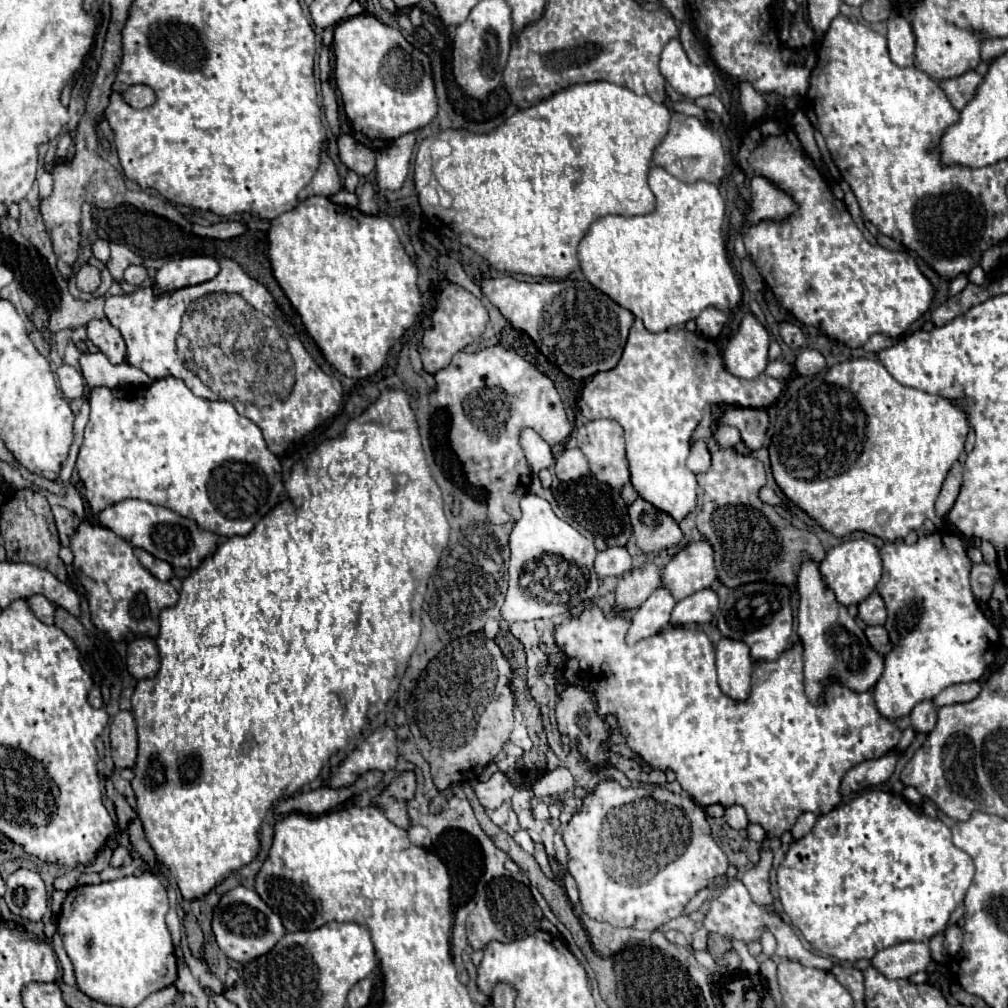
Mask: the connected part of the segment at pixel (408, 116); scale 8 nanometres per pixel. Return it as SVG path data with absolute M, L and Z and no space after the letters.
M357 15L335 27L333 39L335 53L335 83L345 103L347 119L353 127L353 137L369 149L389 145L393 139L399 139L405 133L423 129L437 115L435 87L431 79L431 65L425 53L411 47L399 29L393 29L373 15Z

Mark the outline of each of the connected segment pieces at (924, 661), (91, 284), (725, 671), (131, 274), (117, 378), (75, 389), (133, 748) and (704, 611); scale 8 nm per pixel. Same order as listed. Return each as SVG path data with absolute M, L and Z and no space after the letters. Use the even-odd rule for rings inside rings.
M935 531L927 537L919 537L915 545L891 541L885 543L879 551L883 559L883 577L877 585L877 593L887 605L885 629L889 633L893 649L885 655L885 669L873 689L873 697L879 713L883 713L887 719L909 715L919 701L933 699L949 685L979 681L985 669L995 659L995 649L999 647L1001 637L993 623L987 621L981 613L971 591L969 573L973 563L967 557L969 547L971 545L959 535Z
M89 263L81 265L81 269L77 271L75 277L77 277L77 287L81 291L87 291L87 293L93 293L99 287L99 281L101 281L99 279L99 269L89 265Z
M721 637L717 643L717 675L723 693L731 699L747 699L751 691L751 669L753 659L749 645Z
M131 265L131 267L125 271L125 281L131 283L131 285L141 285L145 279L147 279L147 269L145 269L145 267L135 267L135 265Z
M97 351L97 353L83 353L79 357L81 373L87 379L89 387L105 385L105 387L129 387L129 385L153 385L155 379L143 373L137 367L131 367L127 363L113 365L109 359Z
M63 363L57 369L57 379L59 379L59 387L67 399L79 399L83 395L83 377L73 367Z
M119 711L111 723L111 749L117 769L131 769L137 759L137 731L131 711Z
M713 589L697 591L681 599L673 613L671 625L689 625L689 623L709 623L719 609L719 597Z

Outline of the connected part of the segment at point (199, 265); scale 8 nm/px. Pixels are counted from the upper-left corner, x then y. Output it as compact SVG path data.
M183 257L165 263L155 275L155 289L179 289L213 279L219 273L219 261L213 257Z

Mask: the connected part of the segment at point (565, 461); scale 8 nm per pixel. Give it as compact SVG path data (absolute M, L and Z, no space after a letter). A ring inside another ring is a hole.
M565 449L559 457L557 457L557 465L555 465L555 473L561 481L571 481L571 479L579 479L589 471L589 463L587 457L583 455L581 449Z

